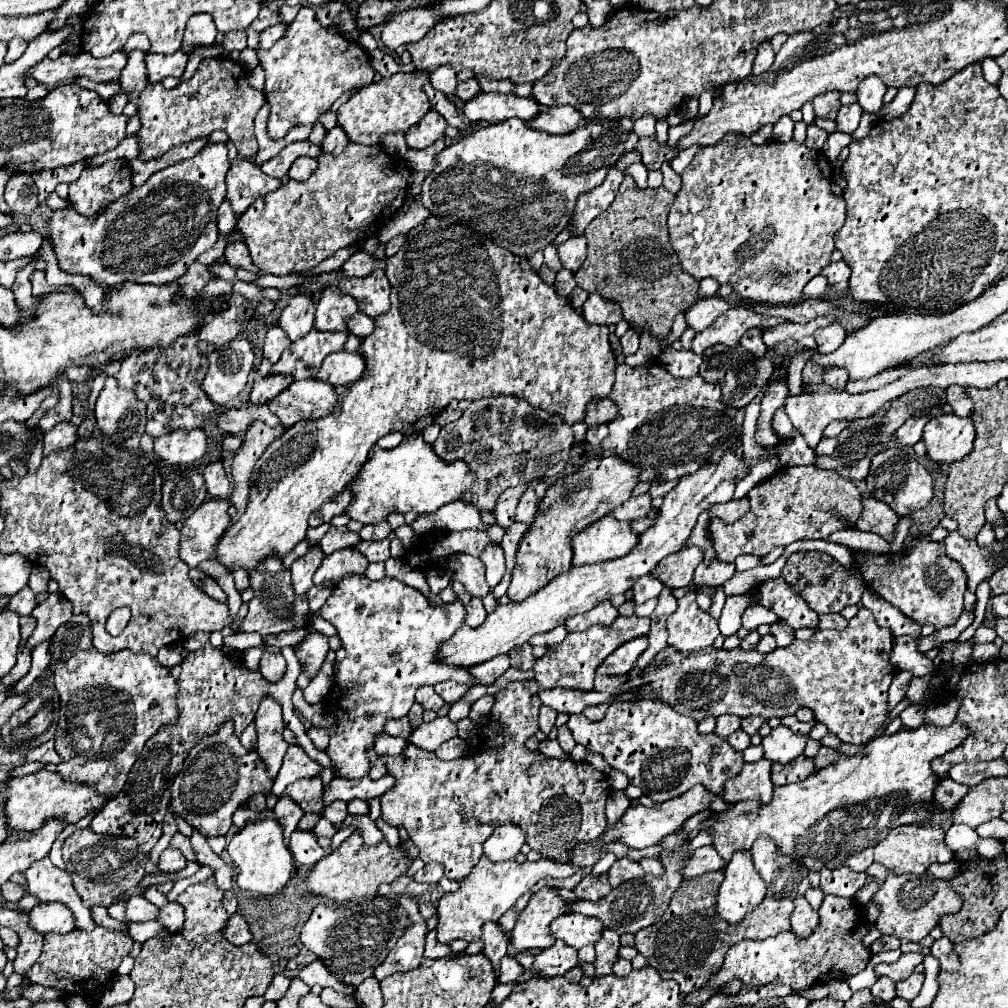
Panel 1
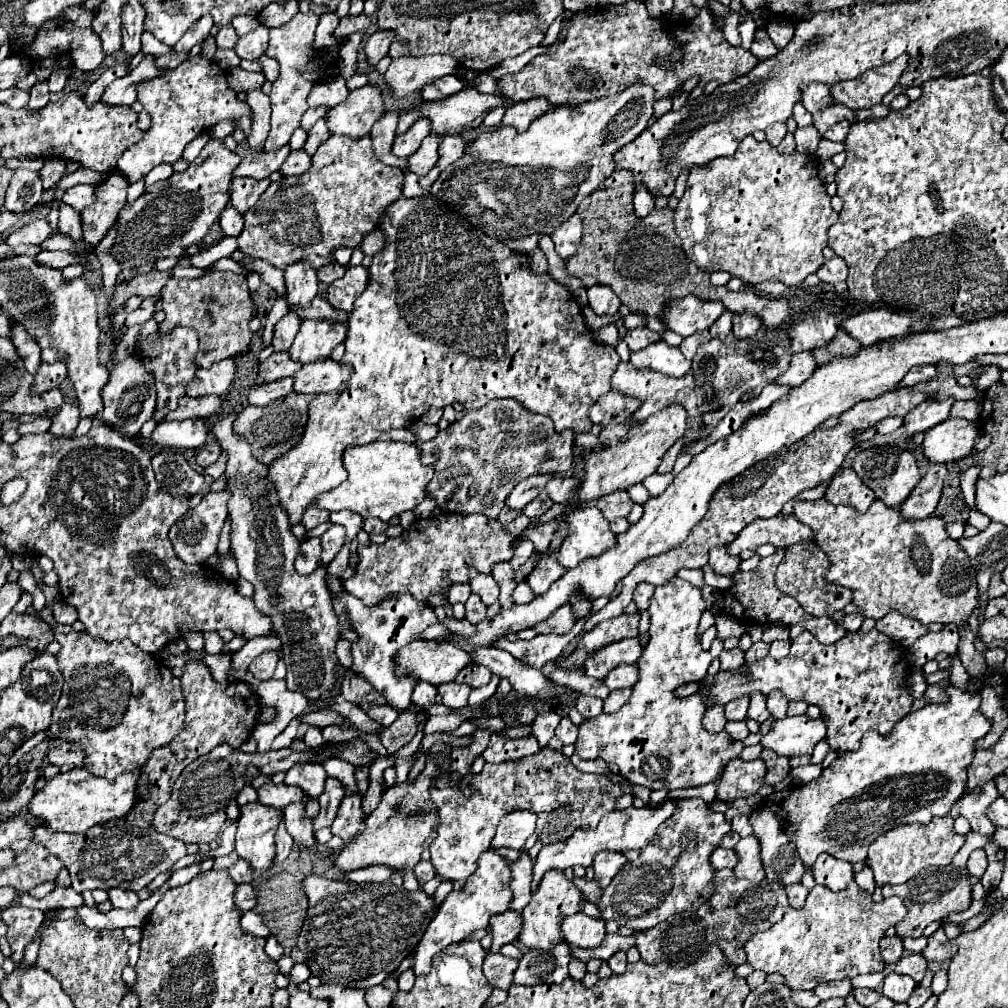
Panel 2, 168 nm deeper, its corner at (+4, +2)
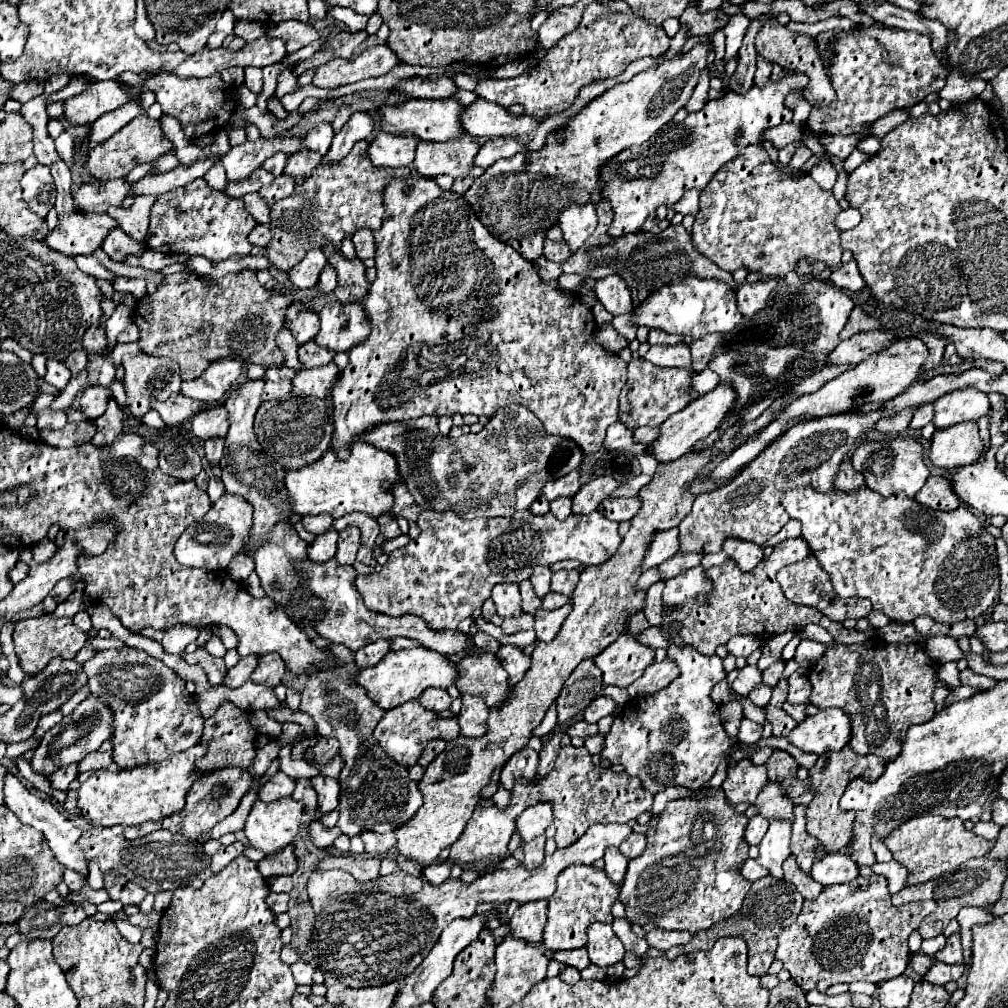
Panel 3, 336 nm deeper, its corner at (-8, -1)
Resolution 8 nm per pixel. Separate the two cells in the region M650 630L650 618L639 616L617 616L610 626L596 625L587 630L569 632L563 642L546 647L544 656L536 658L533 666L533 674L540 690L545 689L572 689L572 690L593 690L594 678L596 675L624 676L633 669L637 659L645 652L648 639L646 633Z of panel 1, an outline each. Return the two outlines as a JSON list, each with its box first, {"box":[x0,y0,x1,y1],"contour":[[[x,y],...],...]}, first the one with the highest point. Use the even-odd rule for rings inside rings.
[{"box":[532,615,650,690],"contour":[[[619,615],[610,626],[596,625],[587,630],[569,632],[563,642],[546,647],[544,656],[536,658],[532,670],[539,689],[593,690],[596,668],[600,667],[603,660],[621,647],[621,644],[639,636],[646,636],[649,630],[650,618]]]},{"box":[596,636,648,676],"contour":[[[639,636],[636,639],[629,640],[626,644],[609,654],[596,668],[596,675],[624,676],[633,669],[637,659],[645,652],[648,639],[646,636]]]}]

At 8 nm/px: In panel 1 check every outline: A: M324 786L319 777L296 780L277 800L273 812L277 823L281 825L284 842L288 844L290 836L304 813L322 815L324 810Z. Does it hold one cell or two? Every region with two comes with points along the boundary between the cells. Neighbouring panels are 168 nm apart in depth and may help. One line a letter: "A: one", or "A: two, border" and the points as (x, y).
A: two, border (284, 795), (287, 795), (304, 812)

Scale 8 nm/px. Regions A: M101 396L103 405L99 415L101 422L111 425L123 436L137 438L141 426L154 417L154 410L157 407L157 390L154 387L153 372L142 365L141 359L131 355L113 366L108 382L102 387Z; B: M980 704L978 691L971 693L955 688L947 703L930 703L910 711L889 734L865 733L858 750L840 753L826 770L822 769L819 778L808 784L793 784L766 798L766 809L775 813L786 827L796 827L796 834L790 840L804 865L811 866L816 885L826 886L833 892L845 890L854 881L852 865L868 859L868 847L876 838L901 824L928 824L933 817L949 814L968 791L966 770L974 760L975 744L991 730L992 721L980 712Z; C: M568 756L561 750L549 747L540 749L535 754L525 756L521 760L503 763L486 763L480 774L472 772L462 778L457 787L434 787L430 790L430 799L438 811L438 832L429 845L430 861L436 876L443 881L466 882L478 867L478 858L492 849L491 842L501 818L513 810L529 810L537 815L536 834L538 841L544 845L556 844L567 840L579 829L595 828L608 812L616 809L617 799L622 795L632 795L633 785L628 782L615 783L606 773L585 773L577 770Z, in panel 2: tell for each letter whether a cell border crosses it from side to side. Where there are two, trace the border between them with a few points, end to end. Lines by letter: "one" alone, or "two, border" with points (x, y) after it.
A: one
B: two, border (852, 864), (823, 852), (811, 866)
C: one

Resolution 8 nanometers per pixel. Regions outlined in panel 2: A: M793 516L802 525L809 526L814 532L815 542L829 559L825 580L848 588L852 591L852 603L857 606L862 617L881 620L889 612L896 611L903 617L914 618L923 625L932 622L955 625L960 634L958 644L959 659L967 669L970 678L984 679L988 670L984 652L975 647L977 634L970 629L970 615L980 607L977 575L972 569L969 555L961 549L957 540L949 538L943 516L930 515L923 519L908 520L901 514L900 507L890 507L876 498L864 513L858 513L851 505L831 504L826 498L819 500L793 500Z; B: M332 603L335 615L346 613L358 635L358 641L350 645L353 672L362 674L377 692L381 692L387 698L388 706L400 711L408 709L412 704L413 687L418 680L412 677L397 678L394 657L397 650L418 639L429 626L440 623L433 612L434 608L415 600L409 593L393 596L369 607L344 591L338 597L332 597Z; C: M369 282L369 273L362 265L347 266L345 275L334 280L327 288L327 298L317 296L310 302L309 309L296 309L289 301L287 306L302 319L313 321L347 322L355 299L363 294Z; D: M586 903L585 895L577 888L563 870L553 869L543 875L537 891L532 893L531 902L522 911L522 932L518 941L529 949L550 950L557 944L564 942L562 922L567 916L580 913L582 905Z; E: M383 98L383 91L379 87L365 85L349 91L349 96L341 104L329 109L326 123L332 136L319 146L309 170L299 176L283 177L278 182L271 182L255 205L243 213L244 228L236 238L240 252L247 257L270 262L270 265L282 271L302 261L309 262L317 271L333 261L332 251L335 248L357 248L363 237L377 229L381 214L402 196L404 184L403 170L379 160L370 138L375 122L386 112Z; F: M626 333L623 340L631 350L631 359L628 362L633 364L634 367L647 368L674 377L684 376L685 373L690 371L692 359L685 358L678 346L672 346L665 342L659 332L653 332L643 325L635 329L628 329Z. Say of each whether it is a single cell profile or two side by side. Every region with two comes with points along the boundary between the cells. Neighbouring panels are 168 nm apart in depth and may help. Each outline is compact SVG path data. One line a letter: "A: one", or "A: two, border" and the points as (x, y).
A: one
B: one
C: two, border (326, 298), (326, 301), (334, 309), (343, 310), (347, 314)
D: one
E: two, border (332, 135), (351, 136), (369, 135)
F: two, border (662, 339), (654, 341), (643, 348), (631, 351)

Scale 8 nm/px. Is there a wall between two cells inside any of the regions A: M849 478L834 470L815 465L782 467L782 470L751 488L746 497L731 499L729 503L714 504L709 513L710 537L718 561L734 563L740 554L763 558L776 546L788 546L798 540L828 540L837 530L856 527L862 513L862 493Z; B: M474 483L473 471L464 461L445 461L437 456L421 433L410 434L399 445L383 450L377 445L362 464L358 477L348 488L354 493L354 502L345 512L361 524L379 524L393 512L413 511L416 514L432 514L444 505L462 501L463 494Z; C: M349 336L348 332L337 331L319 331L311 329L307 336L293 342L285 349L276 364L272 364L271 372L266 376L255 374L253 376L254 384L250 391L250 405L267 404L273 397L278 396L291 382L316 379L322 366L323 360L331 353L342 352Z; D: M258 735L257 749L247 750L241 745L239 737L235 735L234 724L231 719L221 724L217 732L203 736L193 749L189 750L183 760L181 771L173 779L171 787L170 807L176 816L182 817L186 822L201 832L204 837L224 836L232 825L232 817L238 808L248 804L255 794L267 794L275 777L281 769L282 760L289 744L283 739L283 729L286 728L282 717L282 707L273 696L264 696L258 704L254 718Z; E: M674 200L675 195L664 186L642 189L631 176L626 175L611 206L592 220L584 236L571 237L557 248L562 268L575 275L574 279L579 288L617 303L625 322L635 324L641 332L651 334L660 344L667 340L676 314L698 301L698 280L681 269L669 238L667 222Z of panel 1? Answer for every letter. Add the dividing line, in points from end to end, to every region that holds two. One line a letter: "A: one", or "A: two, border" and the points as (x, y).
A: two, border (747, 496), (748, 509), (740, 518), (731, 522), (725, 522), (715, 516), (710, 519)
B: one
C: two, border (270, 373), (279, 372), (287, 375), (293, 381)
D: two, border (256, 750), (256, 753), (264, 763), (266, 773), (273, 779)
E: two, border (584, 236), (586, 242), (585, 259), (575, 274)

